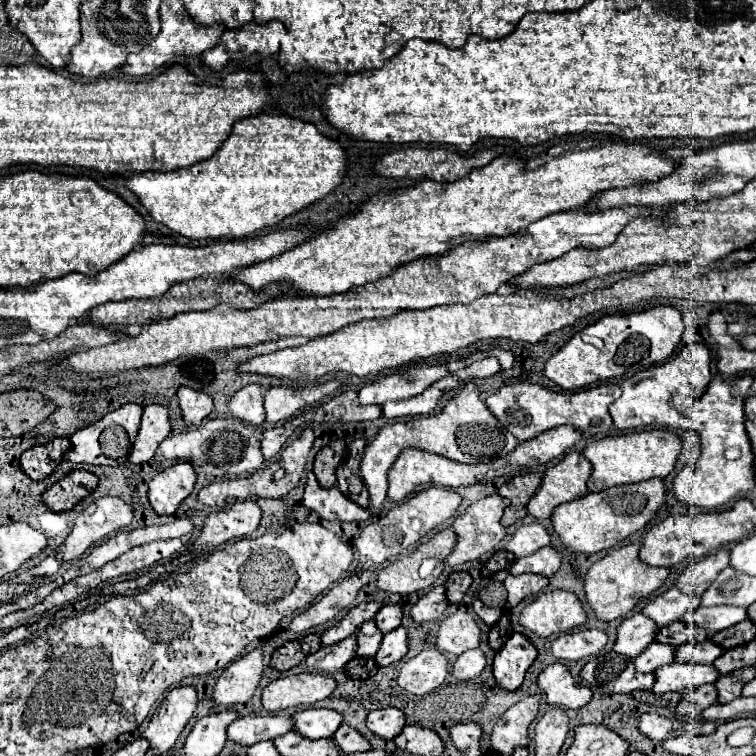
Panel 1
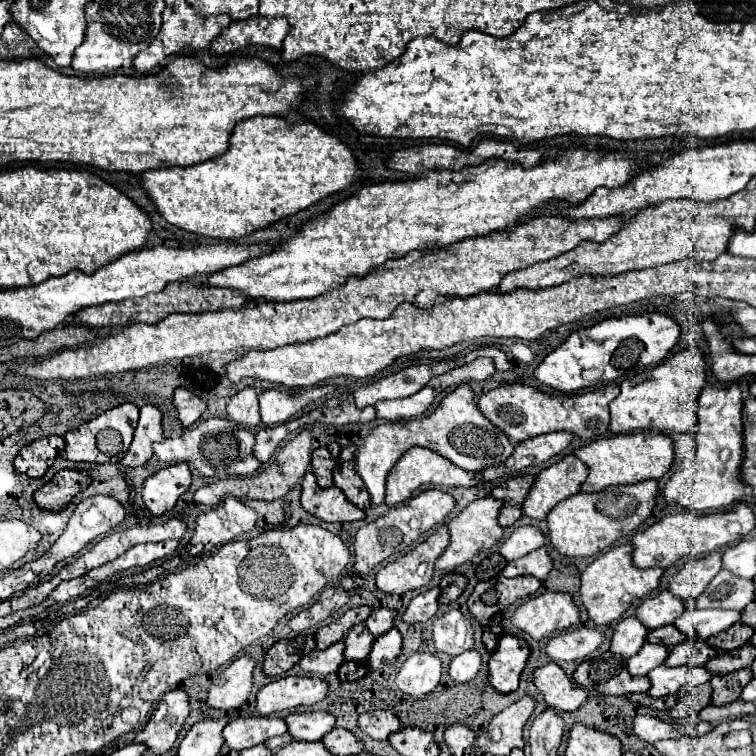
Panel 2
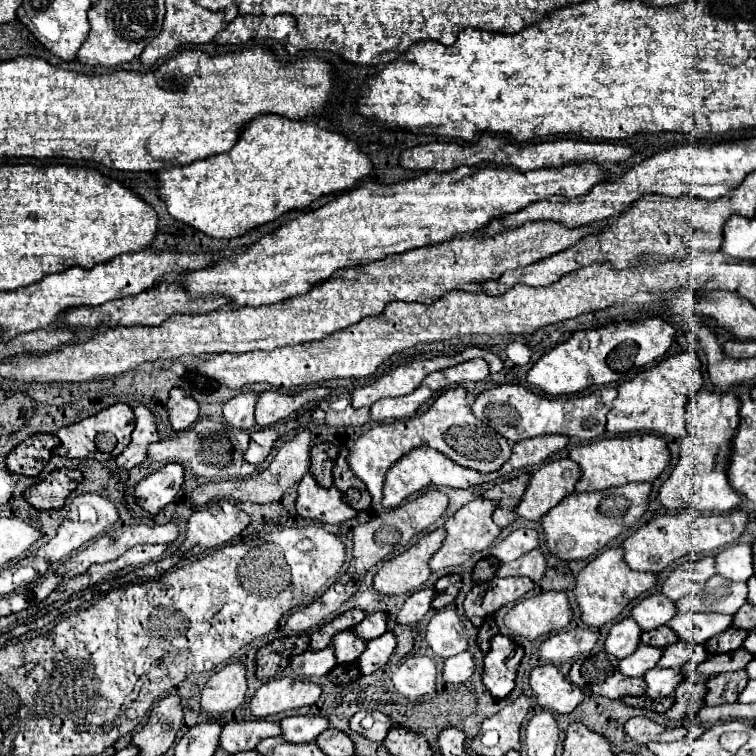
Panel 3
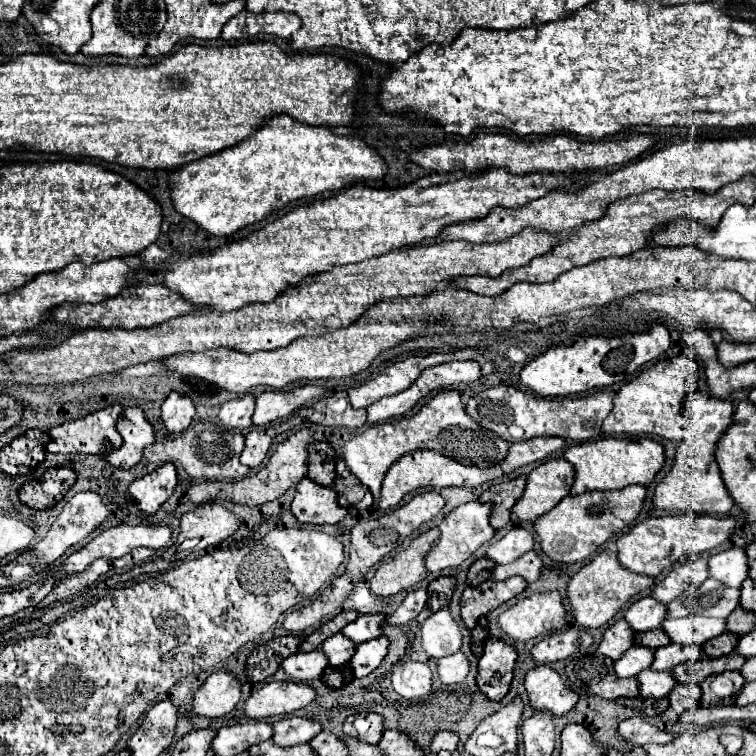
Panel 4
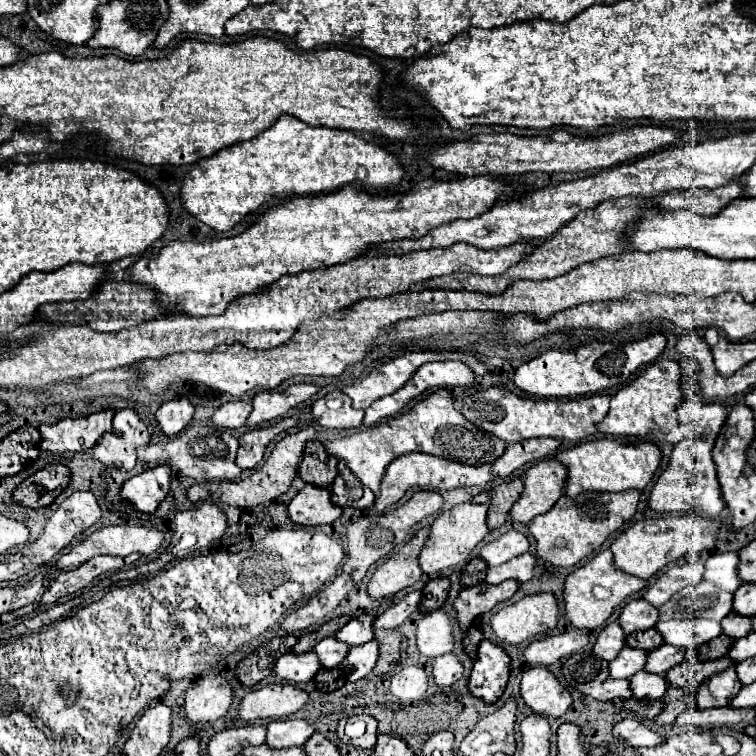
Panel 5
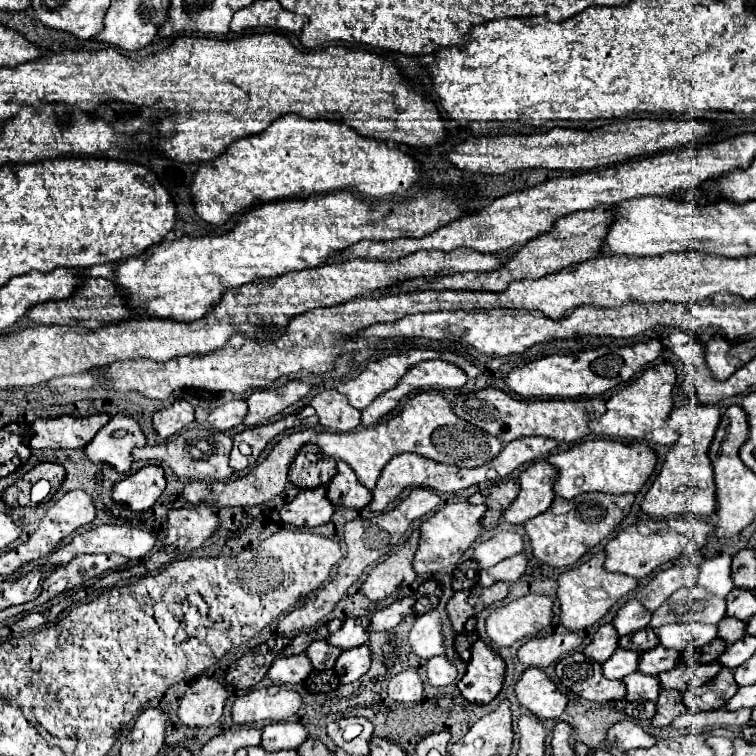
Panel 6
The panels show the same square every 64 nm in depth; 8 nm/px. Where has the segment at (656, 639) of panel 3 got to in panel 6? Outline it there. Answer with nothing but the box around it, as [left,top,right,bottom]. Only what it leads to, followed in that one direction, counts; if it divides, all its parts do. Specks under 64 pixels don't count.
[620,628,658,652]

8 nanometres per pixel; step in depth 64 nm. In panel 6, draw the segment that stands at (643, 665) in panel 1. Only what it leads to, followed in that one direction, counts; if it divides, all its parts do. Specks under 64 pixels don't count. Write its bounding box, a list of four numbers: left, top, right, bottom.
[602,648,640,680]

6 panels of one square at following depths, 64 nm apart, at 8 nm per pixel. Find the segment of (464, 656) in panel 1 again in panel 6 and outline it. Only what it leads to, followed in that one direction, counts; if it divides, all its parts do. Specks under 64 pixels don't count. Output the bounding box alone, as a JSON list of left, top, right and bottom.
[426,656,458,686]

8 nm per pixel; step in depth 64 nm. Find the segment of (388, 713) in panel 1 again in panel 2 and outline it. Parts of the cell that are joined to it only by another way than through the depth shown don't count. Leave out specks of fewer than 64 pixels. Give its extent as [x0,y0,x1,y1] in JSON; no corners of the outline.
[358,710,400,740]

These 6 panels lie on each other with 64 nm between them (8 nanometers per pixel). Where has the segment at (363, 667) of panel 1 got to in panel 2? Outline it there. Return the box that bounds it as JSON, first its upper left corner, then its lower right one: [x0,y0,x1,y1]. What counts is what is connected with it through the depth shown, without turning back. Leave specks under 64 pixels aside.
[336,660,368,680]

